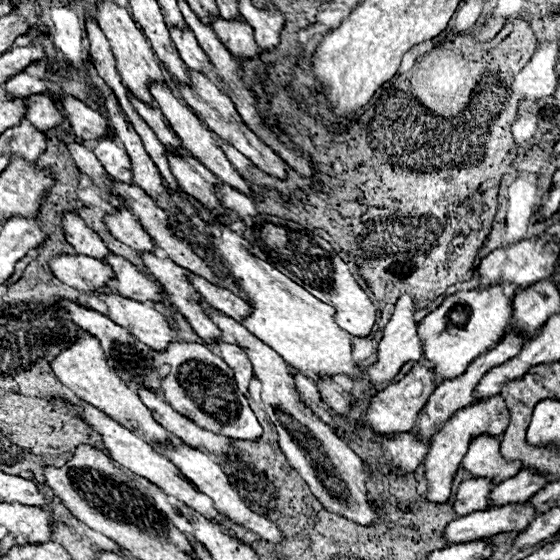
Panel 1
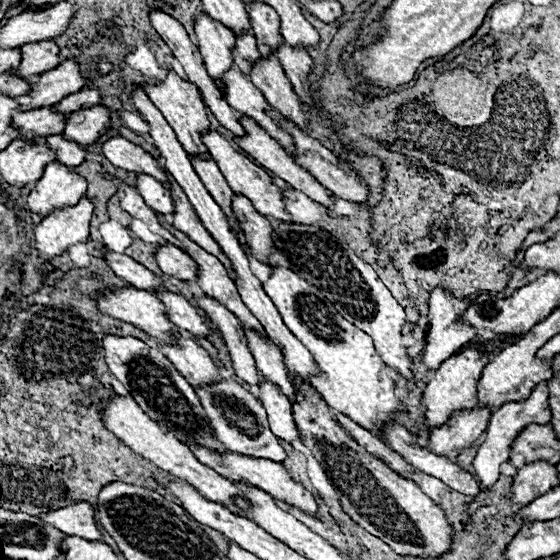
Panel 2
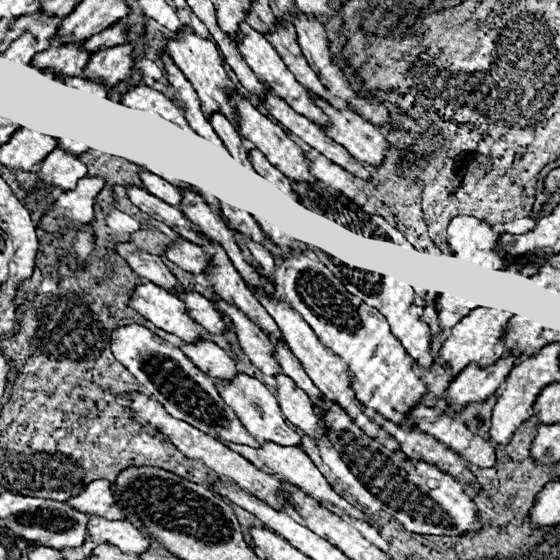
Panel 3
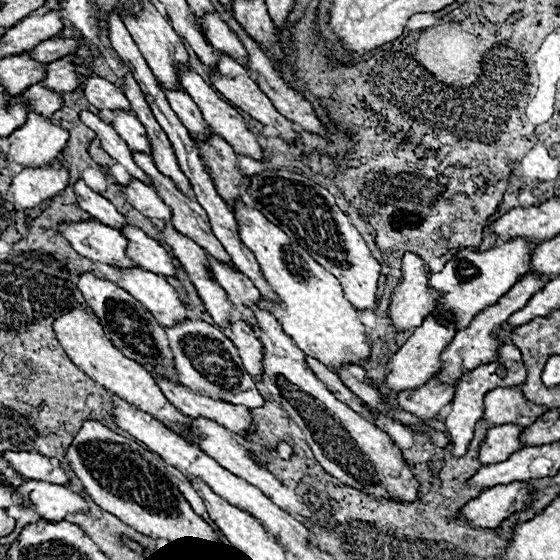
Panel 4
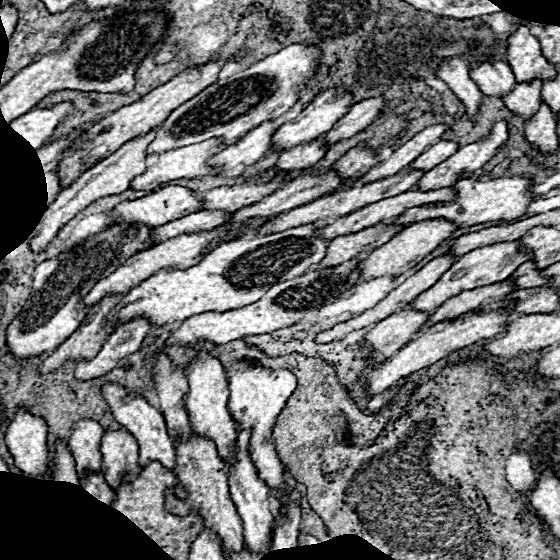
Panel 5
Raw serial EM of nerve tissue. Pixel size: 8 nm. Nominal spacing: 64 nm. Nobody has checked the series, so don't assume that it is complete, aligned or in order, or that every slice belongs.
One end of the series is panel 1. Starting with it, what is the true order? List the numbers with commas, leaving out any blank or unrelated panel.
1, 4, 2, 3, 5

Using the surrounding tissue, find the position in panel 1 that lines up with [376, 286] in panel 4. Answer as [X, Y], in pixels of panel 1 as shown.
[375, 322]

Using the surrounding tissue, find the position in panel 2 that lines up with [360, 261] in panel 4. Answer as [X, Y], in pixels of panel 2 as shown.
[380, 308]

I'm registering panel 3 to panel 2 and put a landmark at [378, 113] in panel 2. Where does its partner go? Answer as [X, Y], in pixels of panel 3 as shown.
[382, 68]

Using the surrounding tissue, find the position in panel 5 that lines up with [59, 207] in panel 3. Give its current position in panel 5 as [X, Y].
[454, 52]

